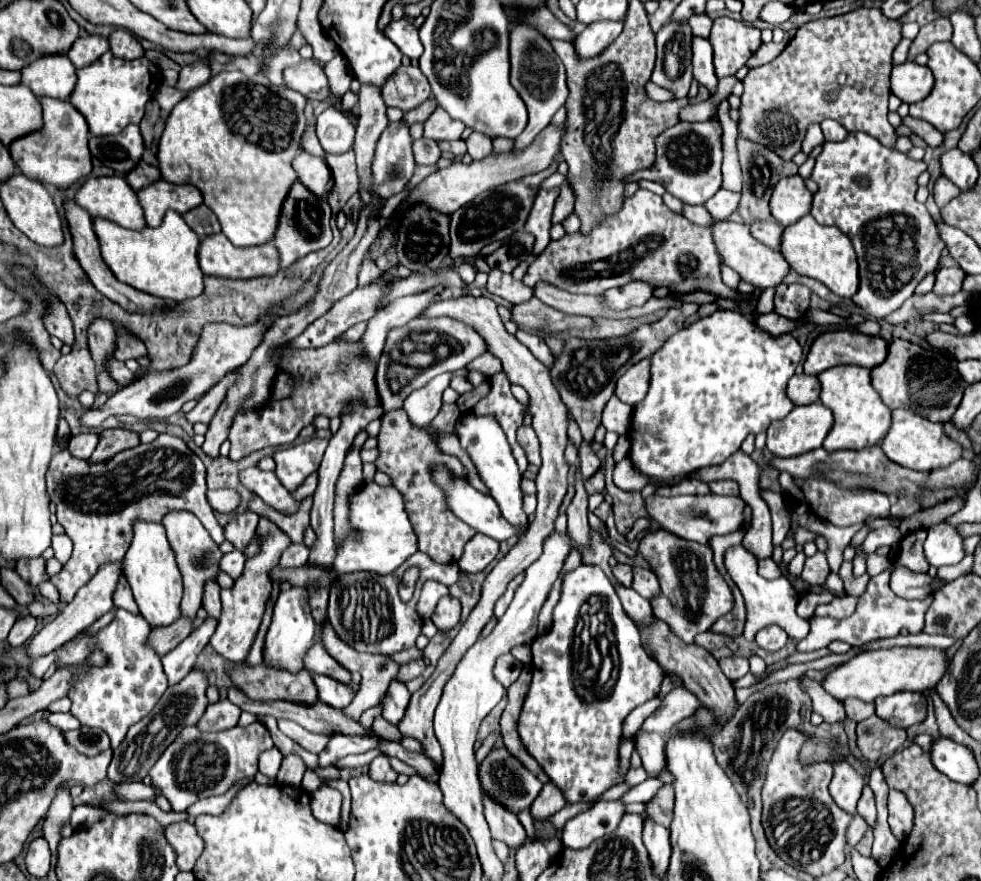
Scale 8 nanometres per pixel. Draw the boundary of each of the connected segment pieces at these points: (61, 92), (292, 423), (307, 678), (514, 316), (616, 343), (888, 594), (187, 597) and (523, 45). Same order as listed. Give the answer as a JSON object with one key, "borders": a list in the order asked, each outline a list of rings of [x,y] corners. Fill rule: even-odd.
{"borders":[[[[67,54],[43,56],[35,60],[35,64],[21,68],[21,84],[31,88],[37,98],[51,96],[67,100],[75,88],[75,82],[75,66],[67,58]]],[[[333,340],[323,348],[299,350],[291,348],[289,342],[283,342],[275,348],[281,356],[277,364],[277,376],[269,392],[269,400],[255,408],[237,412],[229,430],[231,452],[229,458],[239,462],[241,458],[269,446],[283,446],[295,442],[299,432],[313,424],[317,416],[343,416],[349,410],[349,404],[361,402],[365,406],[381,404],[381,396],[375,384],[375,364],[365,356],[361,342]]],[[[265,662],[257,668],[245,666],[231,666],[231,678],[245,692],[251,700],[259,702],[273,702],[285,700],[295,704],[311,706],[319,702],[317,688],[307,670],[299,674],[291,674],[287,670],[269,670]]],[[[531,298],[525,304],[517,304],[511,308],[511,322],[523,328],[535,328],[549,332],[563,332],[569,328],[591,328],[593,320],[585,316],[567,316],[563,312],[553,310],[551,306],[543,304],[539,298]]],[[[669,308],[661,320],[639,326],[635,332],[631,332],[627,336],[609,338],[609,340],[581,340],[581,338],[565,340],[563,352],[555,358],[550,375],[563,404],[569,408],[569,414],[581,428],[583,440],[587,440],[587,442],[593,440],[595,430],[601,424],[603,408],[609,402],[609,398],[613,396],[615,382],[619,380],[619,376],[623,376],[631,368],[631,364],[653,356],[653,352],[659,346],[663,346],[675,332],[679,332],[683,328],[683,322],[685,322],[683,314],[677,308]],[[583,376],[585,376],[585,384],[583,384]]],[[[885,570],[885,572],[881,572],[869,580],[867,590],[859,596],[857,608],[849,618],[843,618],[843,620],[829,618],[829,616],[811,618],[809,636],[799,640],[799,644],[797,644],[799,652],[813,652],[813,650],[825,648],[833,640],[843,640],[849,646],[861,646],[861,644],[867,644],[873,640],[897,636],[901,628],[907,628],[911,634],[919,634],[923,628],[925,612],[931,606],[933,596],[927,596],[923,600],[903,600],[903,598],[895,596],[893,590],[889,588],[889,576],[891,576],[891,570]]],[[[169,512],[163,518],[163,526],[167,530],[167,540],[171,544],[171,550],[175,552],[179,572],[183,576],[185,592],[183,592],[183,600],[181,600],[181,614],[193,618],[197,614],[197,610],[201,608],[205,582],[215,580],[219,574],[219,560],[223,558],[223,552],[219,550],[219,544],[215,544],[211,540],[211,536],[203,528],[203,524],[199,520],[195,520],[195,516],[191,512]]],[[[513,24],[509,34],[509,62],[511,62],[511,86],[519,92],[523,98],[527,110],[529,110],[529,124],[523,130],[521,136],[515,138],[513,152],[521,152],[527,144],[535,140],[535,136],[551,124],[553,114],[565,104],[567,100],[567,82],[565,82],[565,66],[559,60],[559,56],[553,52],[551,44],[525,24]]]]}

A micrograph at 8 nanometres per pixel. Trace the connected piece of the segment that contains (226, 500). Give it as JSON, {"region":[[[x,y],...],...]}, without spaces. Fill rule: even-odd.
{"region":[[[219,488],[219,490],[207,490],[207,502],[215,512],[221,514],[235,514],[235,510],[241,504],[241,496],[233,488]]]}

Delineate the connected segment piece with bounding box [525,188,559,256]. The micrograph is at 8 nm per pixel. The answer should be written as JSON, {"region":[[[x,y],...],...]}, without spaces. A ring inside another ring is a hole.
{"region":[[[559,188],[553,190],[539,190],[531,208],[531,214],[525,222],[525,230],[535,236],[535,248],[533,254],[541,254],[545,246],[551,242],[549,230],[551,230],[551,212],[553,212],[553,202],[559,196]]]}

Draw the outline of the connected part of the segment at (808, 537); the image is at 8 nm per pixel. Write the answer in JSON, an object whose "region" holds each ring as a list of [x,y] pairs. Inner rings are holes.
{"region":[[[791,521],[791,529],[794,533],[794,540],[796,544],[804,545],[809,541],[814,541],[815,538],[818,536],[817,533],[810,532],[803,528],[798,527],[795,523]]]}

